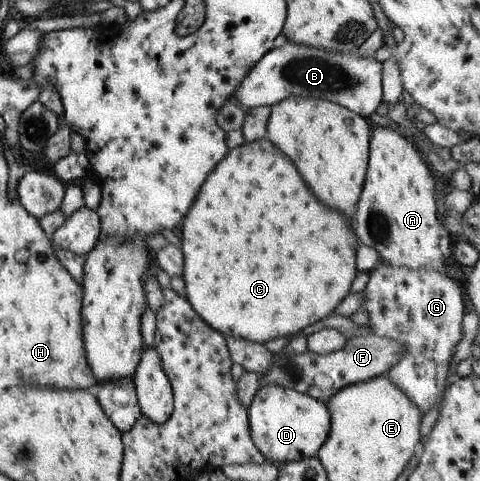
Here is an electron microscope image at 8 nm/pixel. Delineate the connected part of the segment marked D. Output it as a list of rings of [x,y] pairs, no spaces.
[[[260,384],[248,404],[247,420],[256,449],[277,465],[316,456],[330,425],[327,407],[321,401],[276,384]]]

